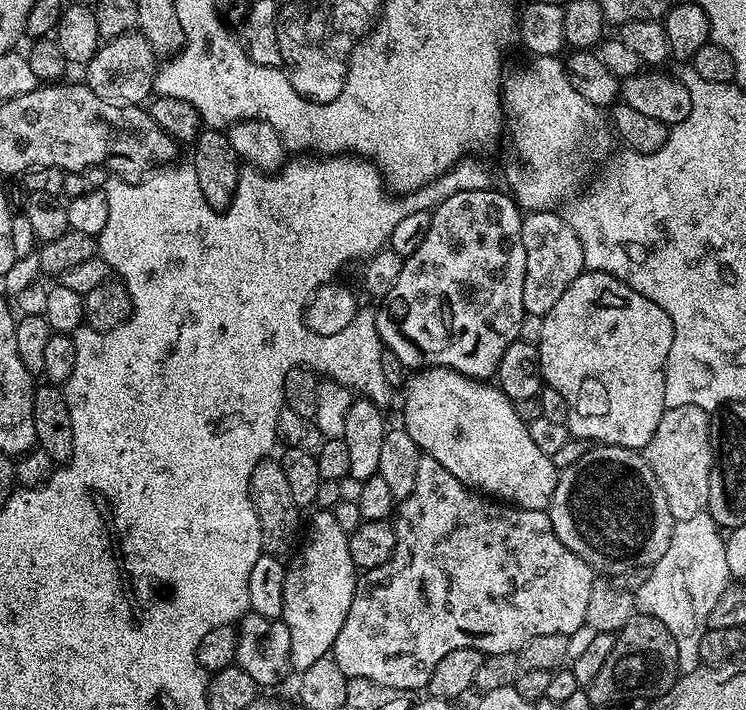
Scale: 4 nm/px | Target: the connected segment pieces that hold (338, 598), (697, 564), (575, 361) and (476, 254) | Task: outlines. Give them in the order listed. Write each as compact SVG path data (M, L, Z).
M316 510L312 514L312 521L306 524L308 541L299 545L284 569L286 590L282 619L290 630L290 658L297 673L304 672L306 666L331 653L342 630L342 622L346 622L346 614L350 614L350 602L358 579L356 563L350 558L349 532L338 526L335 511Z
M707 511L694 514L694 518L675 521L670 546L666 546L666 554L658 558L658 562L648 569L646 582L634 593L637 609L643 615L658 618L670 634L674 634L678 646L678 666L681 673L692 671L692 664L701 664L696 657L696 636L700 636L700 628L706 632L709 626L704 622L704 584L729 584L728 563L726 562L726 536L720 525L714 522L714 518Z
M585 270L580 273L578 278L574 278L574 282L570 282L570 286L566 286L562 298L558 298L558 302L554 302L554 306L550 306L548 313L541 319L540 325L542 326L542 338L538 345L540 369L544 375L545 385L558 390L559 394L562 394L562 398L566 400L566 406L569 408L567 423L569 433L575 439L595 442L596 444L613 444L623 448L644 449L650 442L650 438L654 438L654 430L658 430L658 422L662 422L662 414L665 409L666 378L664 377L664 364L668 361L670 346L674 338L672 319L666 314L666 310L662 310L662 306L650 302L650 298L638 294L629 284L622 283L621 280L610 274Z
M483 188L482 190L456 192L435 208L432 212L430 230L426 233L422 246L418 246L418 250L414 250L414 254L406 257L398 283L394 285L394 290L390 290L388 296L383 297L381 304L384 305L379 305L376 321L378 322L380 342L385 348L394 351L408 370L423 370L433 366L453 368L454 371L461 372L464 376L488 382L495 377L502 354L506 354L506 346L510 346L515 340L520 339L522 318L526 314L522 306L522 286L526 278L526 250L522 246L522 212L511 195L503 196L500 192L492 191Z

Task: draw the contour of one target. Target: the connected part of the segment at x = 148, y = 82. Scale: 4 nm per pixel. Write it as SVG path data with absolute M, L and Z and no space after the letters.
M133 30L113 40L104 40L94 58L90 58L90 62L83 69L82 80L90 90L94 90L94 94L98 94L98 98L109 100L112 104L140 106L153 95L157 67L158 57L150 42L139 30Z

